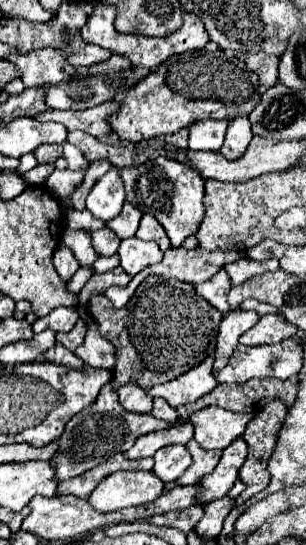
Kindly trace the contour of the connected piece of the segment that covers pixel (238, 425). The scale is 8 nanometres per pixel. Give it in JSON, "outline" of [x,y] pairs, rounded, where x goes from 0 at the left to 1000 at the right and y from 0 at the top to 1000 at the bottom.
{"outline":[[[673,745],[621,763],[634,778],[634,807],[667,826],[725,826],[712,818],[745,818],[765,804],[784,804],[804,778],[830,760],[771,760],[712,745]]]}

